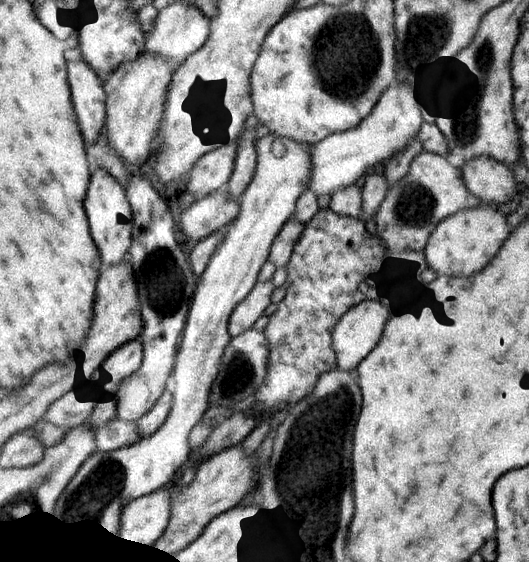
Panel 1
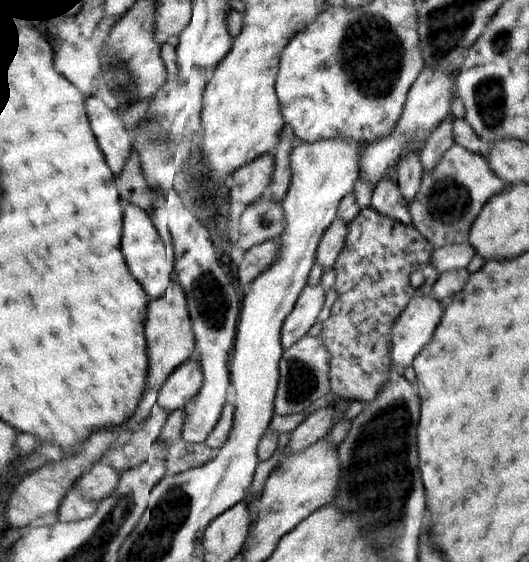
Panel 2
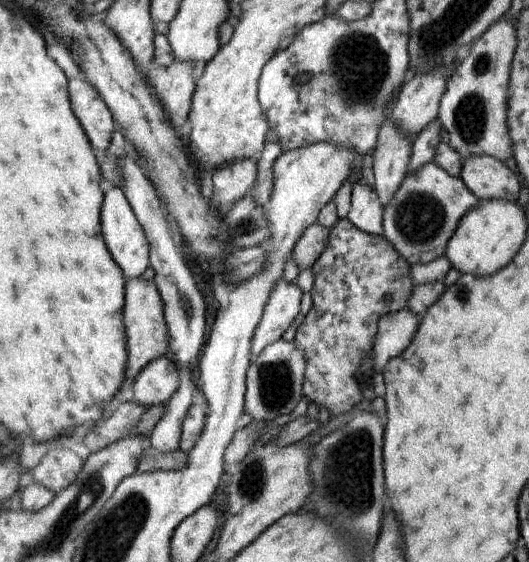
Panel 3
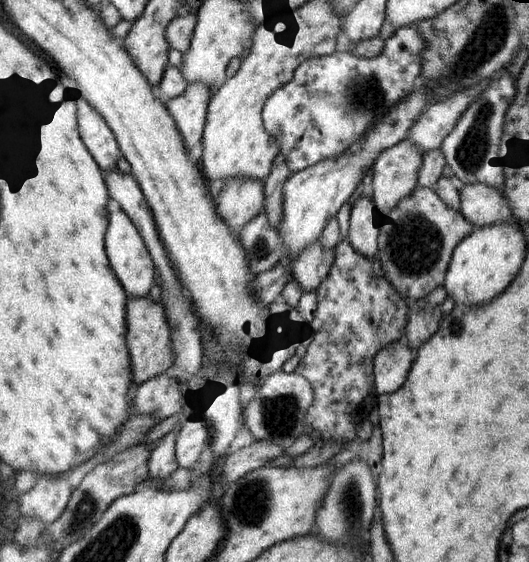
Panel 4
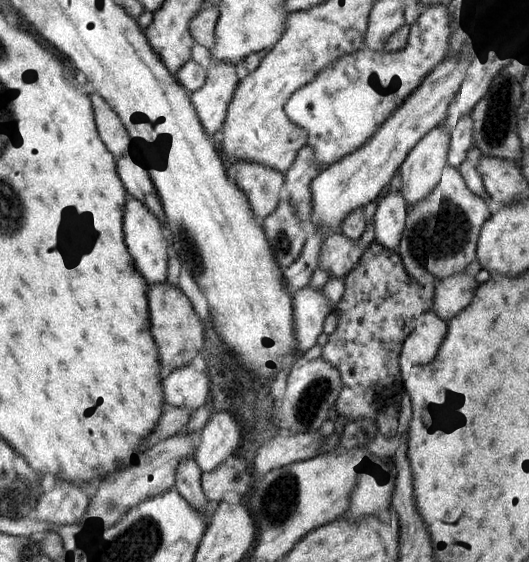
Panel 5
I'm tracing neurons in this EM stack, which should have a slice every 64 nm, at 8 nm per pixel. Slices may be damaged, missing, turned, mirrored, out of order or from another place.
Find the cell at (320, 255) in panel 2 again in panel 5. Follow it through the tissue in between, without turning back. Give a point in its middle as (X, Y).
(340, 257)

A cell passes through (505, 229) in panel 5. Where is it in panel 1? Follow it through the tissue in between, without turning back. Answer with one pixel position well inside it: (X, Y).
(462, 245)

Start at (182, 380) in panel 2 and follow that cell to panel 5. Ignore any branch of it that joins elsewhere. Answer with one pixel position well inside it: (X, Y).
(186, 386)

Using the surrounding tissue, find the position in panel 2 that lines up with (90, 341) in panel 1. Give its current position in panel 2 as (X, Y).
(142, 385)

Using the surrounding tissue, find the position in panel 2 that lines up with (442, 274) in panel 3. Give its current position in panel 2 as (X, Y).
(467, 254)

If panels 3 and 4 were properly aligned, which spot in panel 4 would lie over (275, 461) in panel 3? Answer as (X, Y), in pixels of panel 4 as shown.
(272, 489)

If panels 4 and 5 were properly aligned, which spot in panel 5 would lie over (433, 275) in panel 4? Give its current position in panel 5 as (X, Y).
(463, 256)

